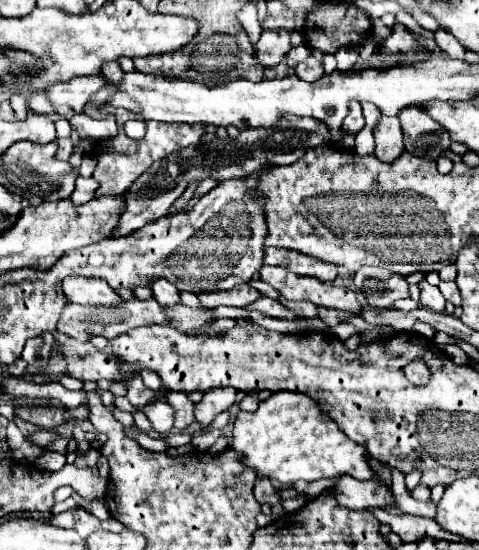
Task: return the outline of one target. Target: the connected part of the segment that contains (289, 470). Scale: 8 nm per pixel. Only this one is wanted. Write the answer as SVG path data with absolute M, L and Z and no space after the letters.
M277 392L271 398L259 402L259 408L251 414L239 412L233 422L233 436L231 436L231 450L241 454L241 464L247 468L253 468L257 472L257 478L271 478L281 484L293 484L297 480L315 482L321 478L331 478L339 474L349 474L357 480L371 480L375 478L373 470L367 464L367 450L359 444L355 444L351 438L345 436L343 430L323 412L319 412L319 406L315 400L307 396L299 396L295 392Z

